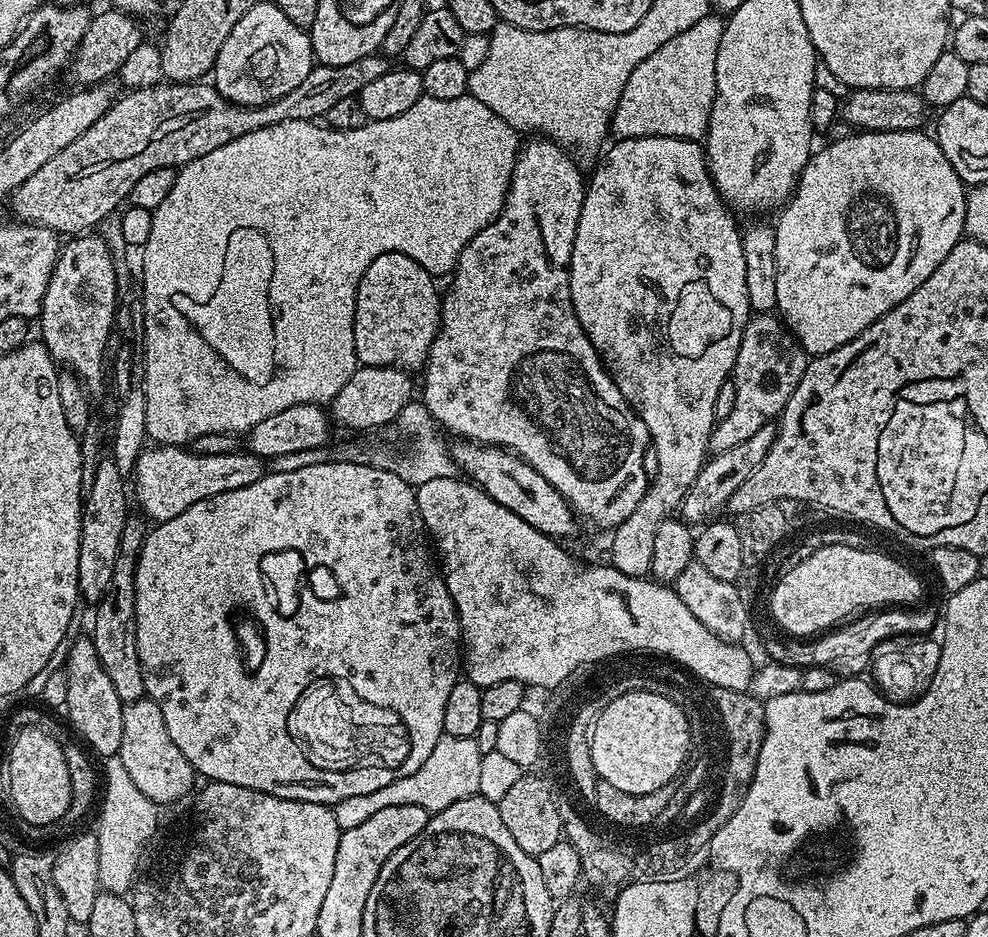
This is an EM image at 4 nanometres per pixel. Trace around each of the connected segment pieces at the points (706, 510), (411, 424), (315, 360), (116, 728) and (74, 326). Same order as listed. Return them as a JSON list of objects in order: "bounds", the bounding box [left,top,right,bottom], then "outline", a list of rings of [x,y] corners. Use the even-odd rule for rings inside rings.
[{"bounds":[678,423,777,526],"outline":[[[775,423],[762,426],[758,434],[734,446],[734,450],[726,450],[726,454],[718,454],[705,460],[698,478],[694,478],[694,486],[690,486],[690,490],[684,495],[684,503],[678,509],[679,515],[692,526],[703,526],[719,517],[727,509],[734,490],[738,490],[742,482],[746,482],[746,478],[750,478],[750,474],[758,470],[758,466],[762,466],[762,458],[766,458],[777,431]]]},{"bounds":[334,398,458,486],"outline":[[[413,398],[402,409],[402,414],[398,414],[398,418],[394,421],[394,428],[400,431],[400,436],[404,439],[401,448],[395,448],[392,444],[383,444],[380,440],[368,440],[372,438],[352,438],[356,440],[342,445],[337,452],[334,452],[335,459],[355,464],[369,464],[378,470],[398,474],[402,482],[413,486],[425,484],[433,478],[450,478],[457,475],[458,469],[449,445],[447,443],[444,445],[443,440],[436,434],[438,433],[436,419],[419,399]]]},{"bounds":[142,94,522,446],"outline":[[[466,94],[466,95],[464,95],[464,96],[463,96],[463,97],[462,97],[462,98],[450,98],[450,99],[449,99],[449,100],[443,100],[443,99],[442,99],[442,98],[430,98],[430,97],[429,97],[429,96],[425,96],[425,95],[423,95],[423,96],[421,96],[421,98],[420,98],[420,100],[419,100],[419,101],[418,101],[418,102],[414,102],[414,106],[410,106],[410,110],[406,110],[406,114],[398,114],[398,118],[386,118],[386,119],[385,119],[385,120],[368,120],[368,121],[367,121],[367,122],[365,122],[365,123],[364,123],[364,125],[362,125],[362,127],[361,127],[361,128],[359,128],[359,129],[358,129],[358,130],[334,130],[334,129],[333,129],[333,128],[330,128],[330,127],[327,127],[327,126],[325,126],[325,125],[324,125],[324,124],[323,124],[323,123],[320,123],[320,122],[313,122],[313,121],[310,121],[310,120],[295,120],[295,121],[294,121],[294,122],[278,122],[278,123],[277,123],[277,124],[275,124],[275,125],[274,125],[274,126],[266,126],[266,127],[265,127],[265,128],[263,128],[263,129],[262,129],[262,130],[254,130],[254,134],[242,134],[242,138],[234,138],[234,142],[226,142],[226,146],[218,146],[218,150],[210,150],[210,154],[202,154],[202,158],[194,158],[194,162],[190,162],[190,163],[189,163],[189,164],[186,164],[186,165],[183,165],[183,167],[181,167],[181,168],[180,168],[180,169],[179,169],[179,171],[177,171],[177,173],[176,173],[176,181],[175,181],[175,182],[174,182],[174,186],[173,186],[173,187],[172,187],[172,189],[171,189],[171,190],[170,190],[170,194],[166,194],[166,198],[162,198],[162,202],[161,202],[161,203],[160,203],[160,205],[158,205],[158,207],[157,207],[157,208],[155,208],[155,210],[154,210],[154,211],[153,211],[153,213],[152,213],[152,218],[153,218],[153,226],[152,226],[152,227],[151,227],[151,229],[150,229],[150,236],[149,236],[149,240],[148,240],[148,241],[146,241],[146,242],[145,242],[145,244],[144,244],[144,246],[143,246],[143,247],[142,247],[142,253],[144,253],[144,288],[143,288],[143,287],[142,287],[142,307],[143,307],[143,309],[144,309],[144,323],[143,323],[143,325],[142,325],[142,333],[143,333],[143,332],[144,332],[144,335],[142,335],[142,341],[143,341],[143,342],[144,342],[144,344],[145,344],[145,358],[146,358],[146,364],[145,364],[145,386],[144,386],[144,388],[145,388],[145,396],[146,396],[146,430],[147,430],[147,431],[148,431],[148,434],[147,434],[147,439],[148,439],[148,440],[149,440],[149,441],[151,441],[151,443],[152,443],[152,444],[153,444],[153,445],[156,445],[156,446],[184,446],[184,445],[187,445],[187,444],[188,444],[188,443],[189,443],[189,442],[193,442],[193,441],[194,441],[194,440],[196,440],[196,439],[198,439],[198,438],[200,438],[200,437],[202,437],[202,436],[203,436],[203,435],[206,435],[206,434],[237,434],[237,433],[236,433],[236,432],[244,432],[244,434],[248,434],[248,433],[251,433],[251,430],[252,430],[252,428],[253,428],[253,427],[254,427],[254,426],[258,426],[258,422],[262,422],[262,418],[270,418],[270,414],[278,414],[278,410],[286,410],[286,409],[287,409],[287,408],[289,408],[289,407],[290,407],[290,406],[298,406],[298,405],[299,405],[299,404],[318,404],[318,405],[321,405],[321,406],[328,406],[328,405],[331,405],[331,403],[332,403],[332,400],[333,400],[333,399],[334,399],[334,397],[336,397],[336,395],[337,395],[337,394],[338,394],[338,390],[342,390],[342,386],[346,386],[346,382],[350,382],[350,374],[354,374],[354,370],[355,370],[355,369],[356,369],[356,367],[358,367],[358,361],[357,361],[357,359],[356,359],[356,347],[355,347],[355,346],[354,346],[354,326],[353,326],[353,325],[352,325],[352,319],[353,319],[353,318],[354,318],[354,314],[355,314],[355,313],[356,313],[356,291],[357,291],[357,290],[358,290],[358,286],[359,286],[359,285],[360,285],[360,283],[361,283],[361,282],[362,282],[362,274],[366,274],[366,270],[367,270],[367,269],[368,269],[368,267],[369,267],[369,266],[370,266],[370,262],[374,262],[374,258],[378,258],[378,257],[379,257],[379,256],[381,256],[381,255],[382,255],[382,254],[386,254],[386,253],[387,253],[387,252],[407,252],[407,254],[408,254],[408,256],[409,256],[409,257],[410,257],[410,258],[414,258],[414,259],[415,259],[415,260],[417,260],[417,261],[418,261],[418,263],[419,263],[419,264],[421,264],[421,265],[422,265],[422,266],[423,266],[423,267],[424,267],[424,269],[425,269],[425,270],[427,270],[427,271],[428,271],[428,273],[430,273],[430,275],[432,275],[432,276],[433,276],[433,277],[434,277],[434,278],[441,278],[441,277],[440,277],[440,276],[444,276],[444,275],[445,275],[445,276],[444,276],[444,277],[447,277],[447,276],[448,276],[448,275],[449,275],[449,273],[451,273],[451,272],[452,272],[452,271],[453,271],[453,269],[455,269],[455,266],[456,266],[456,260],[457,260],[457,258],[459,258],[459,256],[460,256],[460,255],[461,255],[461,254],[462,254],[462,250],[463,250],[463,249],[464,249],[464,248],[465,248],[465,246],[467,246],[467,244],[468,244],[468,243],[469,243],[469,242],[470,242],[470,238],[474,238],[474,234],[478,234],[478,233],[479,233],[479,232],[481,232],[481,231],[482,231],[482,229],[483,229],[483,228],[485,228],[485,226],[487,226],[487,225],[488,225],[488,224],[489,224],[489,222],[490,222],[490,221],[492,221],[492,219],[494,219],[494,217],[495,217],[495,216],[497,216],[497,214],[498,214],[498,213],[499,213],[499,212],[501,212],[501,210],[503,210],[503,208],[504,208],[504,199],[505,199],[505,198],[506,198],[506,194],[507,194],[507,193],[508,193],[508,187],[509,187],[509,186],[510,186],[510,182],[511,182],[511,181],[512,181],[512,171],[513,171],[513,170],[514,170],[514,166],[515,166],[515,165],[516,165],[516,157],[517,157],[517,156],[519,156],[519,154],[520,154],[520,149],[521,149],[521,147],[522,147],[522,140],[519,140],[519,138],[520,138],[520,139],[521,139],[521,137],[520,137],[520,136],[519,136],[519,135],[518,135],[518,132],[517,132],[517,129],[514,129],[514,128],[512,128],[512,127],[511,127],[511,126],[509,126],[509,125],[508,125],[508,124],[507,124],[507,123],[506,123],[506,122],[502,122],[502,118],[498,118],[498,114],[494,114],[494,110],[490,110],[490,106],[486,106],[486,105],[485,105],[485,104],[483,104],[483,103],[482,103],[482,102],[478,102],[478,98],[474,98],[474,97],[473,97],[473,96],[469,96],[469,95],[467,95],[467,94]]]},{"bounds":[62,639,124,758],"outline":[[[91,639],[76,640],[72,646],[70,645],[67,649],[67,657],[62,670],[68,675],[66,678],[66,702],[68,703],[66,715],[68,715],[69,722],[76,727],[77,734],[85,740],[83,743],[93,753],[96,751],[100,758],[117,755],[122,746],[122,714],[124,713],[124,705],[120,703],[118,694],[114,691],[114,685],[110,682],[109,676],[106,675],[106,670],[102,670],[102,662],[98,658],[98,650],[94,650]]]},{"bounds":[38,234,118,390],"outline":[[[96,234],[77,235],[61,247],[50,286],[46,286],[46,298],[40,307],[38,323],[39,339],[57,365],[64,367],[65,364],[71,375],[95,390],[106,380],[104,351],[107,348],[109,351],[112,327],[118,324],[118,292],[116,296],[114,253],[103,235],[92,235]]]}]

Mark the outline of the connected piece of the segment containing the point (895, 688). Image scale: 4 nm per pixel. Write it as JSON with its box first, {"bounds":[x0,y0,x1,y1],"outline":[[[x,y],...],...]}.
{"bounds":[870,634,947,707],"outline":[[[942,634],[936,636],[936,641],[930,639],[927,635],[894,636],[874,646],[870,661],[871,679],[890,702],[905,707],[929,696],[942,663],[941,649],[947,643]]]}

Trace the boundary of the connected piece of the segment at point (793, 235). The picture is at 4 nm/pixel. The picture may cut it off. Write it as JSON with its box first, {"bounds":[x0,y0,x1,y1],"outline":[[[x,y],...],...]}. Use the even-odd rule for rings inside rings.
{"bounds":[775,130,968,358],"outline":[[[917,130],[915,132],[865,132],[857,131],[852,136],[844,136],[841,140],[836,140],[833,144],[828,144],[824,149],[813,151],[812,159],[802,170],[800,180],[796,183],[795,190],[788,197],[779,213],[780,221],[775,221],[776,230],[776,261],[778,262],[778,302],[776,312],[785,327],[795,336],[796,340],[804,348],[809,357],[815,358],[822,354],[830,354],[830,350],[838,350],[838,346],[846,346],[862,330],[866,330],[878,318],[882,318],[894,306],[898,306],[954,250],[954,246],[965,235],[964,219],[966,218],[966,202],[968,192],[964,181],[958,178],[954,166],[942,154],[938,142],[931,135],[927,136],[927,131]]]}

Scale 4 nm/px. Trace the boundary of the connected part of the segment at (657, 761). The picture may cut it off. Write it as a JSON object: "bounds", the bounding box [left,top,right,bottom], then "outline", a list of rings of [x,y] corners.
{"bounds":[590,690,687,792],"outline":[[[626,690],[622,700],[613,695],[612,701],[602,711],[598,726],[590,735],[593,765],[599,779],[610,782],[610,786],[618,786],[618,790],[649,792],[649,789],[662,784],[675,771],[674,768],[679,763],[679,756],[683,753],[684,740],[687,740],[684,716],[680,716],[680,712],[676,711],[671,695],[660,700],[663,693],[654,697],[645,695],[641,690],[635,690],[635,692]]]}

